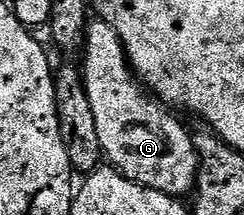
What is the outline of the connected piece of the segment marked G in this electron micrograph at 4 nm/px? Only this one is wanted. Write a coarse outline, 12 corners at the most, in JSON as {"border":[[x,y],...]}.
{"border":[[87,26],[83,85],[106,163],[190,197],[195,136],[139,83],[117,30]]}

